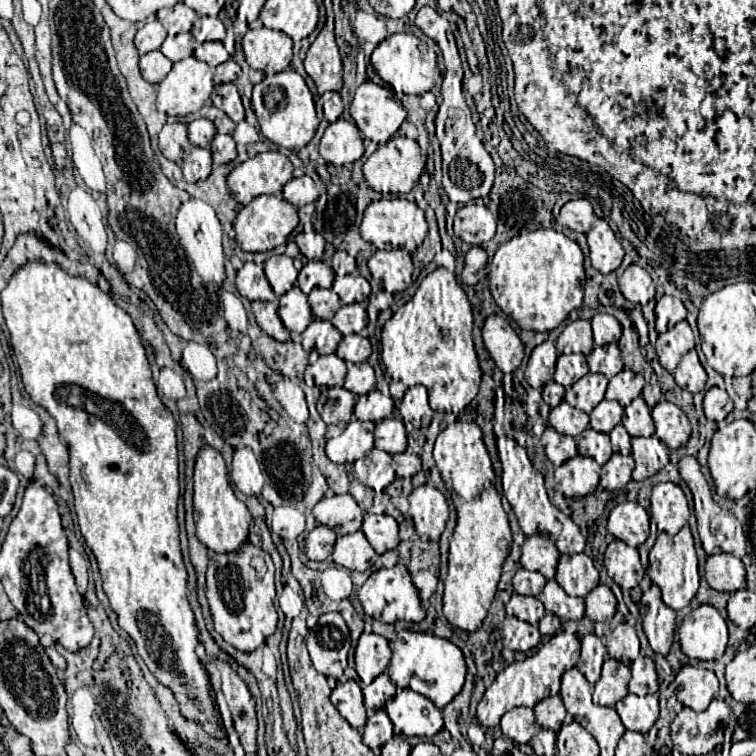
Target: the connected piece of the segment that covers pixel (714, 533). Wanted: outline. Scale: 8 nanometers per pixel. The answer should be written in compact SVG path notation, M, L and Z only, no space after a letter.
M684 456L678 462L678 472L684 478L684 482L690 486L692 496L694 496L694 512L698 518L698 534L706 554L718 554L718 552L730 552L736 558L744 556L744 548L746 548L746 536L742 530L742 524L736 520L736 516L728 510L722 510L714 500L712 500L712 492L708 482L702 476L700 470L700 462L696 456Z

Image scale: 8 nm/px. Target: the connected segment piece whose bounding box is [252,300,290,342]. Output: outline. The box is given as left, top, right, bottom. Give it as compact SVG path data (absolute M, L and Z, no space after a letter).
M278 300L272 302L252 302L252 314L258 326L278 342L290 340L290 332L284 328L282 320L278 318Z

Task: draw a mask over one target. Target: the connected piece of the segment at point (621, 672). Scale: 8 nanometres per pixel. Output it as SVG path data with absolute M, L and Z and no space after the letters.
M606 658L602 678L594 684L592 700L600 706L614 706L628 694L630 668L614 658Z

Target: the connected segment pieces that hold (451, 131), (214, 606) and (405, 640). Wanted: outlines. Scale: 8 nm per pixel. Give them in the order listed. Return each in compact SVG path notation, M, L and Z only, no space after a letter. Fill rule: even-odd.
M424 6L416 14L416 26L440 46L442 56L444 56L446 72L444 72L444 82L442 82L442 88L440 88L442 104L440 104L440 110L436 114L436 124L442 124L442 128L444 128L444 136L440 138L440 146L442 146L442 186L444 186L444 190L446 190L446 194L452 202L466 204L470 200L488 196L492 182L494 182L494 162L492 162L488 150L484 148L482 140L476 136L472 112L466 106L466 100L464 100L464 94L462 94L462 62L460 62L456 40L454 40L454 34L450 30L448 20L442 18L434 8Z
M246 542L236 554L216 554L206 572L206 596L214 618L216 632L246 654L258 650L278 628L274 608L274 564L268 552Z
M400 630L392 642L392 660L388 674L398 688L412 688L414 692L430 698L438 708L444 708L464 686L466 662L462 650L446 638L426 632Z

